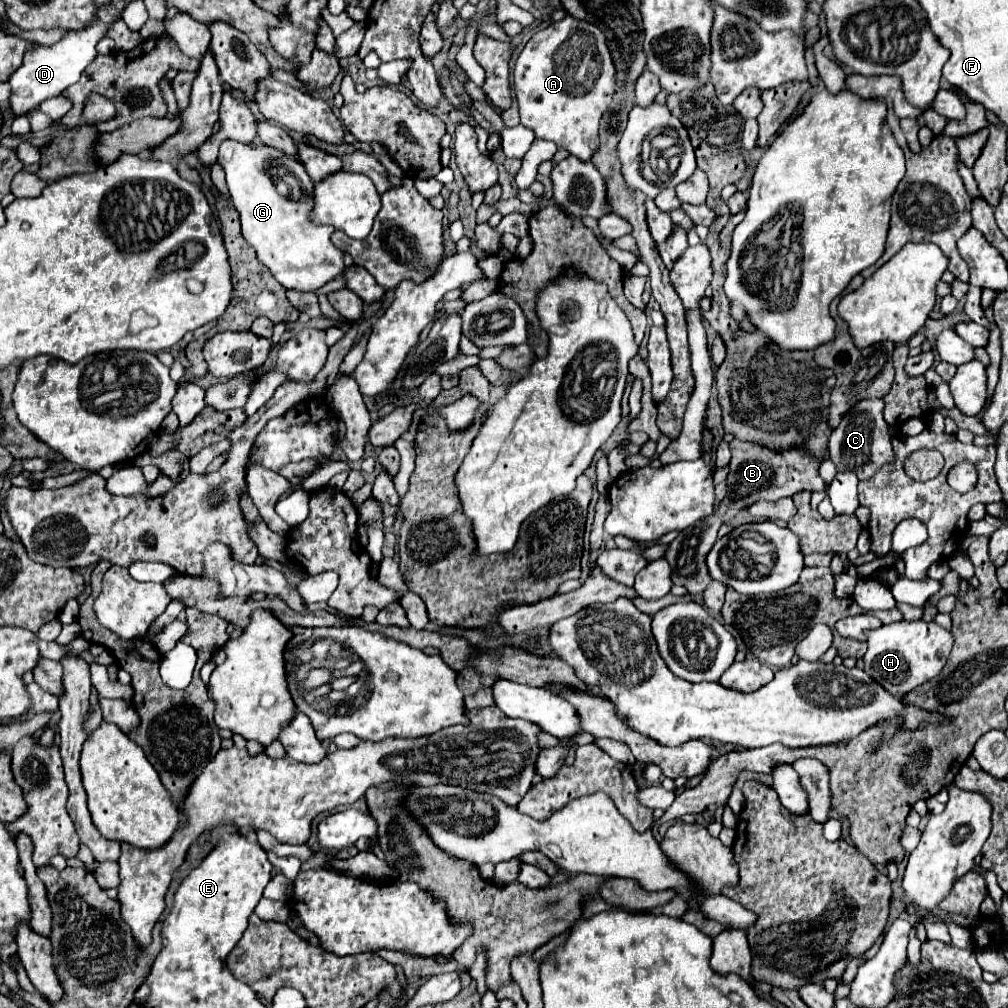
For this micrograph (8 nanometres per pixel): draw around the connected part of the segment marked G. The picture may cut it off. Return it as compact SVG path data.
M225 140L217 162L225 170L243 238L255 248L257 258L271 270L279 284L299 292L311 292L343 272L343 252L331 242L335 228L313 226L307 220L313 206L313 180L297 158L273 150L273 146Z

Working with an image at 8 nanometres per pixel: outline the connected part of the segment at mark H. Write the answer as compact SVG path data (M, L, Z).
M893 622L885 624L877 630L867 632L867 652L863 656L865 660L865 672L877 680L885 690L889 690L895 696L905 696L913 688L921 686L923 682L929 682L935 678L941 668L947 662L947 656L953 646L953 636L945 628L941 628L935 622Z

